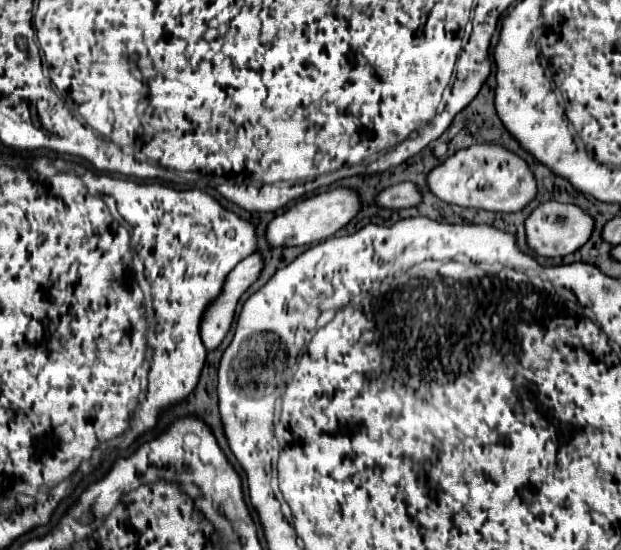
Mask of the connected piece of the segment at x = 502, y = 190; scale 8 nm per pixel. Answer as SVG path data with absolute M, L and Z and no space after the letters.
M472 145L460 149L428 175L430 191L446 203L484 211L516 213L536 197L536 179L528 163L502 145Z

